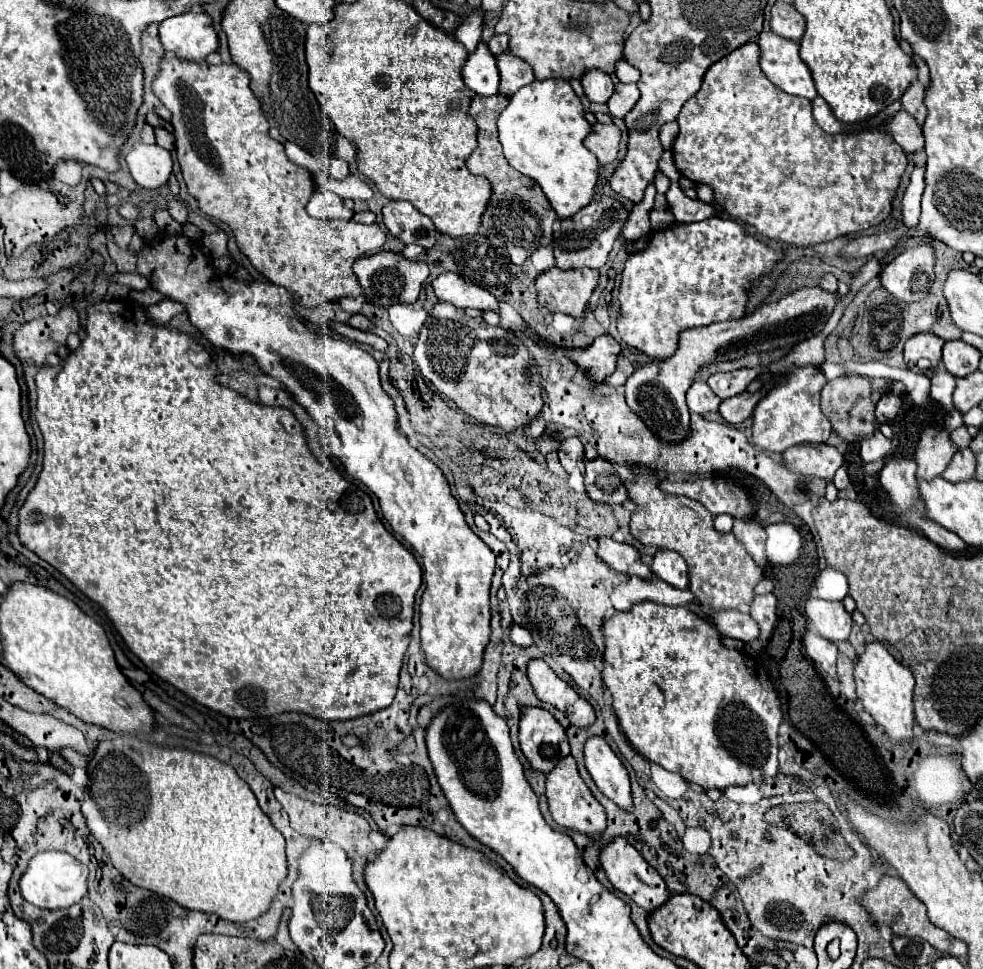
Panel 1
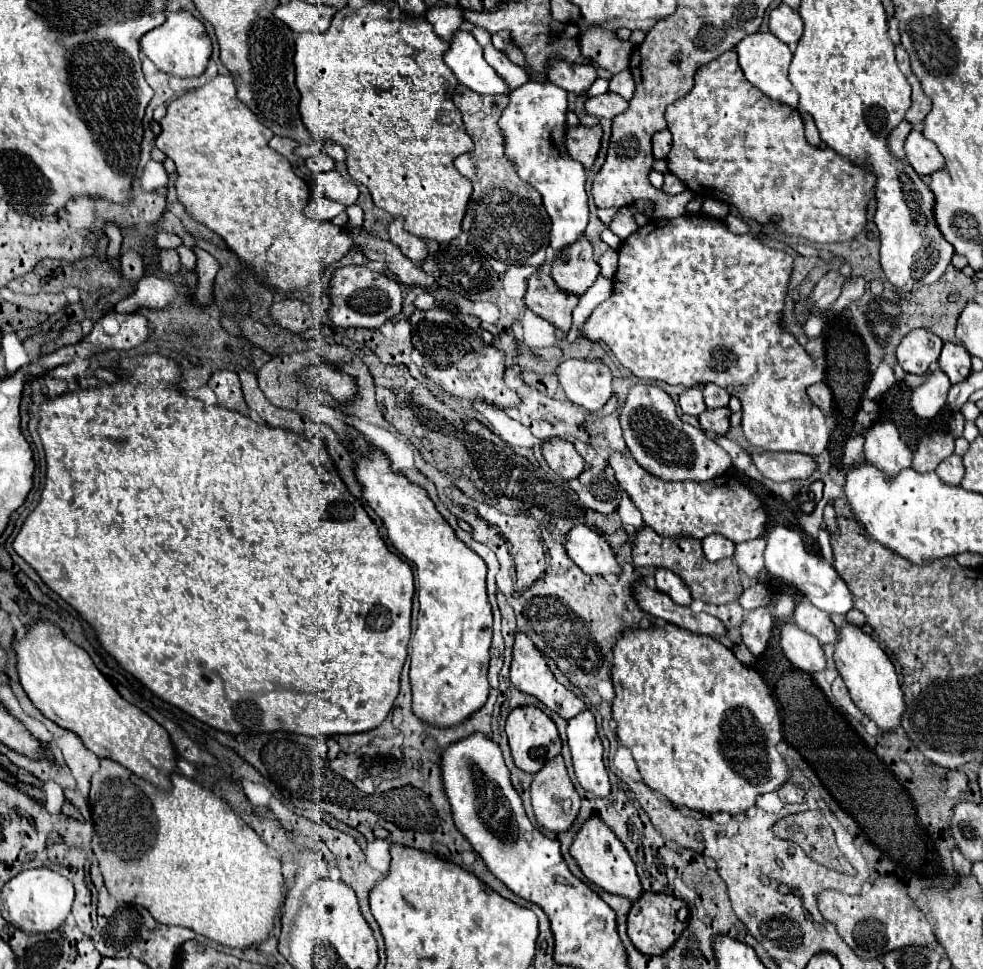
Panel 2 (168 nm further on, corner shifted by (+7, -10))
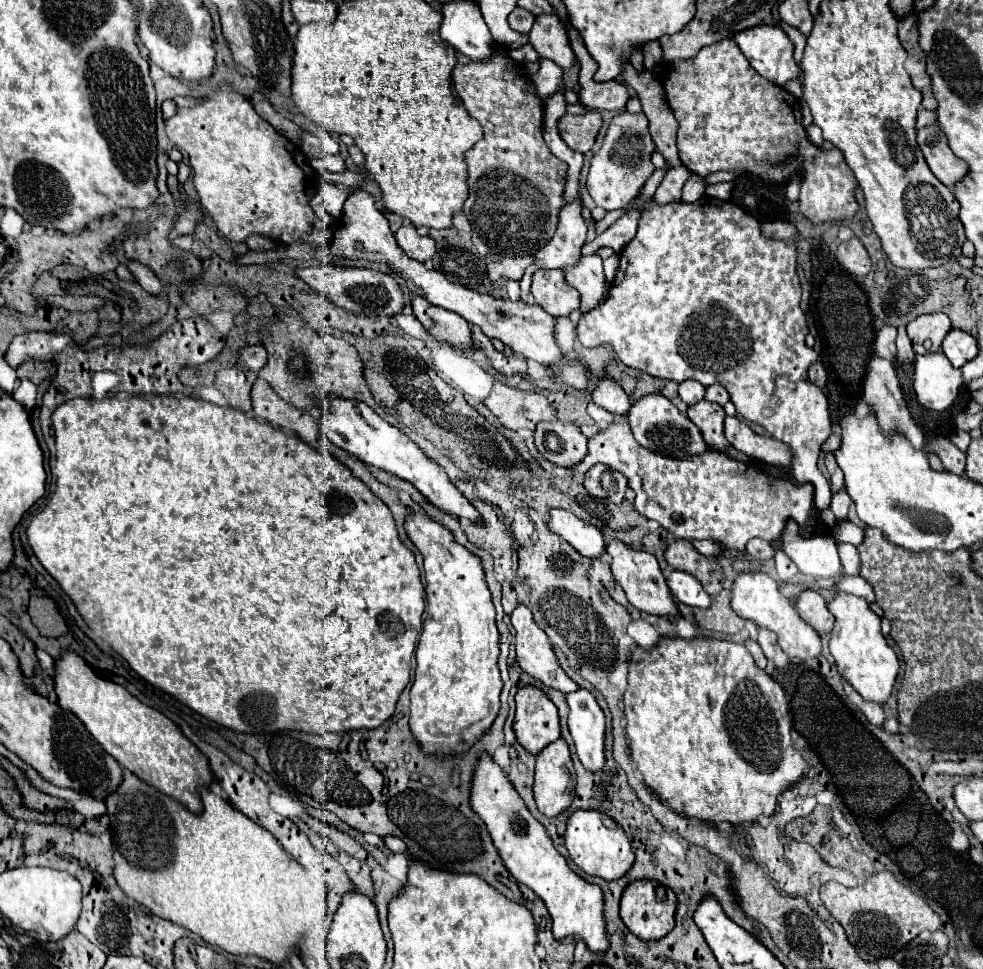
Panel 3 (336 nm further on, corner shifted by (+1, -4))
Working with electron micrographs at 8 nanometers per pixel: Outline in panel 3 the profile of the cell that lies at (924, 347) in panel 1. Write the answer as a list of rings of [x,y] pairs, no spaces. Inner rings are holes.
[[[923,314],[907,324],[907,336],[913,342],[915,354],[933,354],[941,350],[945,334],[951,330],[951,322],[945,314]]]

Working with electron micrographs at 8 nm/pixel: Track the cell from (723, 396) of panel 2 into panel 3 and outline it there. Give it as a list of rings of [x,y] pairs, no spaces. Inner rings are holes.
[[[713,384],[713,386],[707,386],[707,394],[705,394],[705,400],[709,402],[717,402],[721,406],[725,406],[729,402],[729,392],[719,386],[719,384]]]

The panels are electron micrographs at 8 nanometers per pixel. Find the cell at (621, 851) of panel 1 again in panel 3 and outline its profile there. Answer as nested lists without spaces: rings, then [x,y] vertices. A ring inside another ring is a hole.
[[[577,810],[567,820],[565,846],[569,850],[571,860],[591,876],[599,876],[603,880],[619,880],[629,872],[635,862],[633,848],[623,828],[603,812],[597,810]]]

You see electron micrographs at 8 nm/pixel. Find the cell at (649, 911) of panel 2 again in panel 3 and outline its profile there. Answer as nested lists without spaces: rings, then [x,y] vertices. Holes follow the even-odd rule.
[[[637,880],[629,884],[621,898],[621,920],[641,940],[661,940],[673,930],[677,898],[667,890],[667,902],[655,902],[655,880]]]

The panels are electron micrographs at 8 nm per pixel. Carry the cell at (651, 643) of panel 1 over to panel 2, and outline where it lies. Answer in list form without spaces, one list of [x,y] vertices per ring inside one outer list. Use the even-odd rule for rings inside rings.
[[[651,626],[651,628],[637,628],[637,630],[625,630],[619,638],[617,644],[613,648],[613,668],[611,668],[611,676],[613,676],[613,686],[615,686],[615,700],[613,700],[613,720],[617,722],[617,734],[619,740],[625,748],[629,748],[633,752],[633,758],[637,762],[639,774],[643,778],[643,782],[657,794],[661,794],[665,800],[669,800],[673,806],[685,806],[689,810],[701,812],[701,814],[713,814],[713,812],[727,812],[731,816],[735,814],[745,814],[749,808],[755,806],[757,798],[765,792],[773,792],[777,788],[781,788],[787,778],[791,776],[791,768],[785,764],[785,758],[777,752],[777,744],[781,742],[781,718],[779,718],[779,708],[767,688],[767,684],[763,682],[763,678],[759,676],[757,670],[747,668],[745,664],[741,664],[733,652],[723,646],[721,642],[709,638],[709,636],[699,636],[693,634],[689,630],[683,630],[679,626]]]

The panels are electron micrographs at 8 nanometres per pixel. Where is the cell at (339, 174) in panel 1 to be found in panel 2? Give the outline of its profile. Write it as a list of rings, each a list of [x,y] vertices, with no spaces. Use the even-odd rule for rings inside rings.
[[[321,150],[317,156],[307,158],[305,162],[307,162],[307,166],[309,166],[309,170],[311,170],[313,174],[329,172],[329,170],[333,170],[333,168],[335,168],[335,162],[333,162],[333,160],[331,160],[327,154],[323,154],[323,150]]]

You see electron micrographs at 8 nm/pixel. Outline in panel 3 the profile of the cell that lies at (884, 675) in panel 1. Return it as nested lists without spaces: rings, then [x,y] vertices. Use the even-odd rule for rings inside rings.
[[[837,594],[827,606],[835,616],[829,648],[839,674],[863,696],[863,700],[885,704],[893,692],[899,674],[899,660],[895,650],[881,634],[881,618],[871,612],[869,604],[863,598],[849,594]]]

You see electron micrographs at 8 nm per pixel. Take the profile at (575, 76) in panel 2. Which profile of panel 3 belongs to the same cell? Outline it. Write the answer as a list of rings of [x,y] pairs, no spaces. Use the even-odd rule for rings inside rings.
[[[541,14],[529,32],[529,44],[541,58],[555,62],[561,70],[569,70],[575,64],[575,54],[569,46],[565,26],[555,14]]]

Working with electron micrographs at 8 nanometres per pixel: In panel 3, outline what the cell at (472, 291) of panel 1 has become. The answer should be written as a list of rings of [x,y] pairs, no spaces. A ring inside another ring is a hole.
[[[599,378],[595,390],[591,390],[591,398],[597,406],[609,410],[611,414],[627,414],[629,412],[629,396],[625,394],[625,390],[619,386],[617,380],[613,378]]]

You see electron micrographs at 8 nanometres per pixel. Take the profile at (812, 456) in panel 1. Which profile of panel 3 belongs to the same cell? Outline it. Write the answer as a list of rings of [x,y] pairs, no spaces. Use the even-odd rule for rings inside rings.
[[[727,416],[725,418],[725,438],[733,448],[739,452],[763,460],[771,466],[781,466],[789,468],[791,466],[791,448],[775,438],[759,436],[755,434],[745,422],[741,422],[737,416]]]

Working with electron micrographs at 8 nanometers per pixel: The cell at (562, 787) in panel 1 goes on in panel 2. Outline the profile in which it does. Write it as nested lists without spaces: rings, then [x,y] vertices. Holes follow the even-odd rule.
[[[561,754],[549,760],[537,774],[533,774],[531,804],[533,804],[535,820],[543,828],[551,832],[565,832],[567,828],[571,828],[579,812],[579,794],[569,780]],[[553,796],[573,800],[573,808],[565,812],[559,804],[553,802]]]

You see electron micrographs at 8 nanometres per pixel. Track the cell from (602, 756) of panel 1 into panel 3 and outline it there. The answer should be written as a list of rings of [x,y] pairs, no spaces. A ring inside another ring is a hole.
[[[589,690],[567,694],[569,732],[577,756],[589,772],[605,768],[605,714]]]

